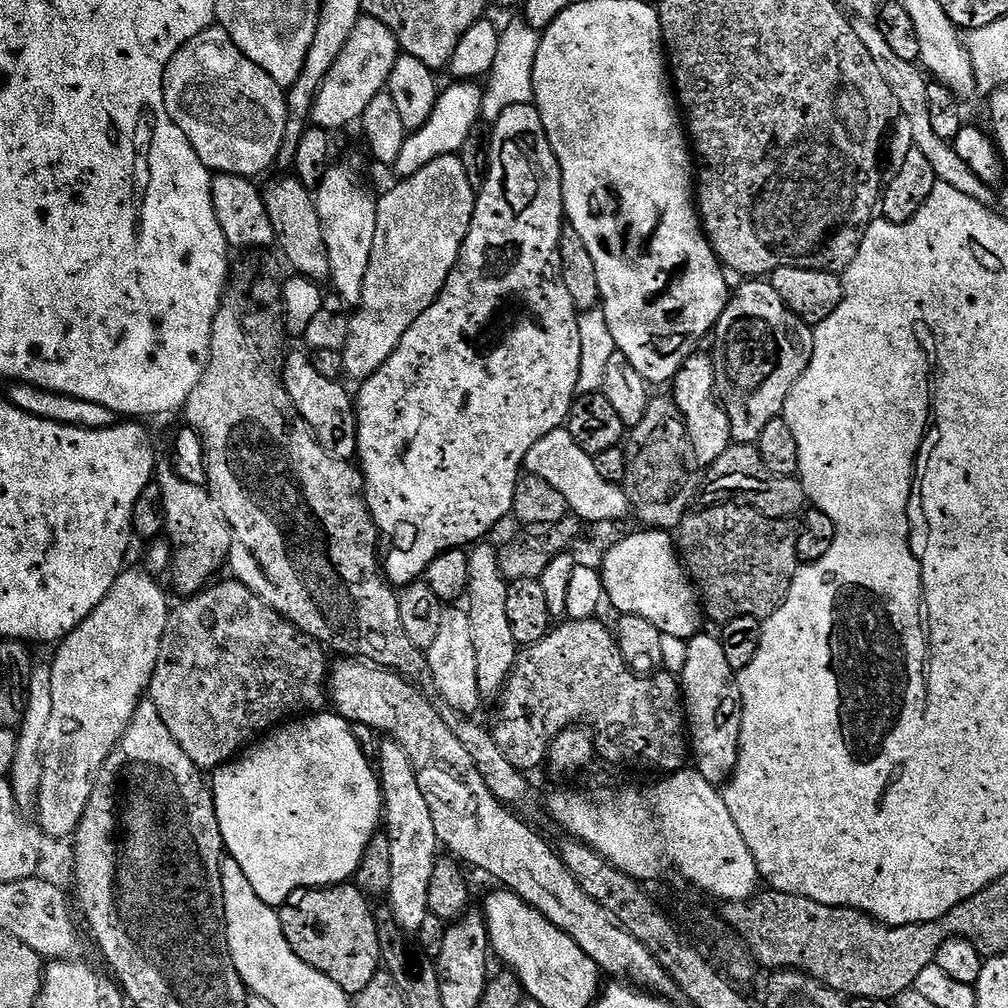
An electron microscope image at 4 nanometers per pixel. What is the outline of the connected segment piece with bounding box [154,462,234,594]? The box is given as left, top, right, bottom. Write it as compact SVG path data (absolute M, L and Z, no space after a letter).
M157 463L154 482L162 490L162 502L166 510L164 532L174 551L170 556L170 573L180 594L195 594L209 587L212 575L229 559L234 547L232 527L222 514L222 506L205 486L194 486L177 474L171 463Z

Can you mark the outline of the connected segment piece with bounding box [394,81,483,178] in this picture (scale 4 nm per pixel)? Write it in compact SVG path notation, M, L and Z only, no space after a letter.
M457 81L452 84L437 95L436 105L426 123L421 128L409 131L402 146L402 154L398 154L394 165L397 177L413 176L418 174L418 170L422 170L422 166L430 166L434 158L459 153L470 130L479 123L483 89L473 81Z

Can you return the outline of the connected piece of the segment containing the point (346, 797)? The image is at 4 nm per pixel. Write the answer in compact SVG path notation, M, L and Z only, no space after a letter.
M321 710L315 714L305 715L303 718L293 719L291 722L281 723L275 730L269 731L259 743L249 747L239 758L215 769L210 776L210 787L216 803L216 817L218 826L222 830L227 855L234 862L238 862L238 866L242 866L242 874L246 874L246 878L250 878L250 886L254 886L254 894L258 894L262 902L273 906L283 906L289 903L293 899L292 892L326 888L333 884L351 881L356 871L360 869L360 863L366 854L366 846L373 836L377 835L379 828L376 827L381 827L382 824L384 797L380 790L377 769L362 754L358 742L354 742L352 725L332 710Z

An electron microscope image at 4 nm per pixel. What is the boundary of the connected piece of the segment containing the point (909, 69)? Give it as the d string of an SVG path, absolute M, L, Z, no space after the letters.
M853 19L852 29L854 34L858 34L862 46L866 46L870 58L874 58L874 62L878 66L878 74L882 74L882 78L886 78L886 86L890 86L890 90L894 94L899 115L906 117L910 122L914 134L914 148L922 150L923 156L928 159L930 167L934 170L937 181L946 186L954 186L954 190L959 190L962 194L970 194L970 198L974 198L978 202L989 206L995 205L996 196L992 193L995 192L993 185L978 178L978 175L970 170L970 166L959 158L953 145L934 134L927 101L929 77L916 64L902 62L902 58L898 58L898 54L894 54L894 50L890 50L886 38L882 38L882 30L873 21Z

